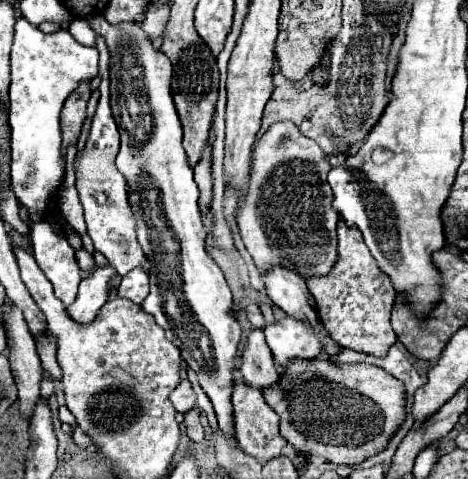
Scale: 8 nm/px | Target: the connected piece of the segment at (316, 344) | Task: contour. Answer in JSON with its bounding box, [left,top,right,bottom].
[264,314,326,366]

